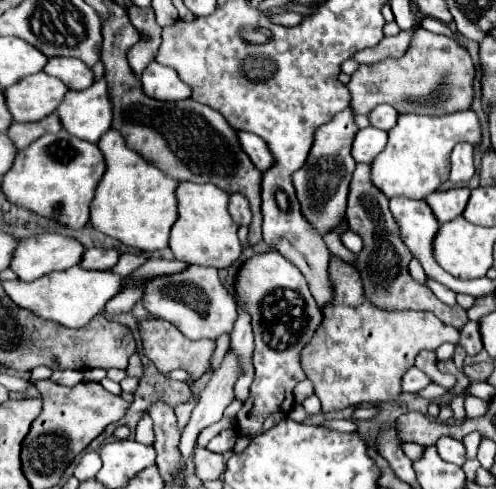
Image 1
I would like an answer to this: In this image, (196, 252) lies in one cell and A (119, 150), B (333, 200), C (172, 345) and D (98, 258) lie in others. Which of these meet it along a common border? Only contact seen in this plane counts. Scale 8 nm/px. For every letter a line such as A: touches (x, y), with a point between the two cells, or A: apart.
A: touches (177, 215)
B: apart
C: apart
D: apart

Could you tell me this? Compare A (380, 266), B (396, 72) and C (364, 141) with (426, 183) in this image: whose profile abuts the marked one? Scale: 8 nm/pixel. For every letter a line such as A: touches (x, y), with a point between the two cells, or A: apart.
A: touches (376, 186)
B: touches (435, 115)
C: touches (383, 149)

